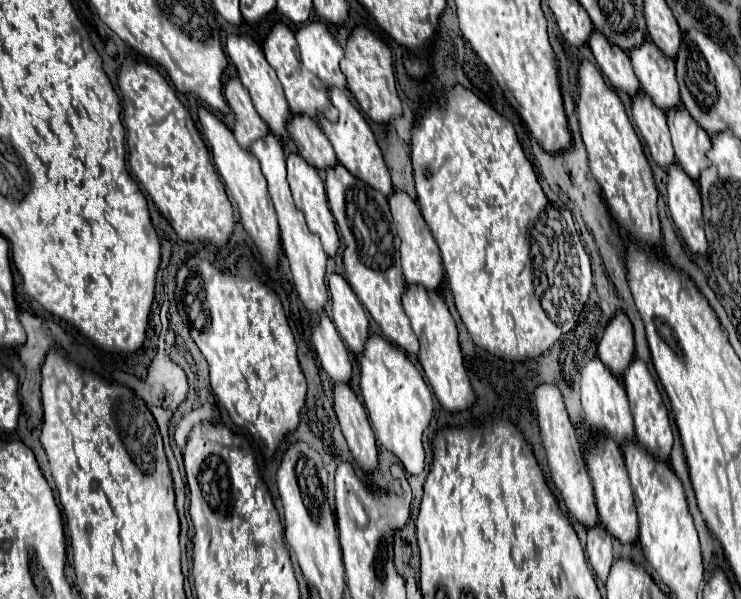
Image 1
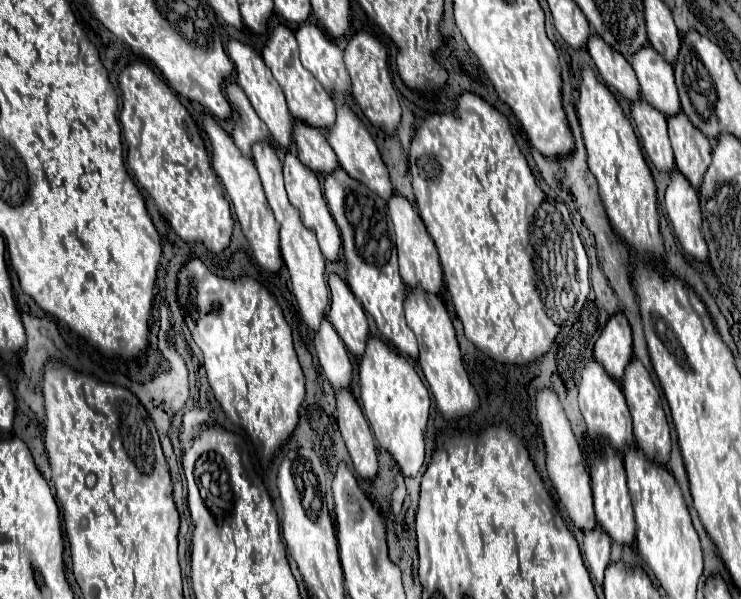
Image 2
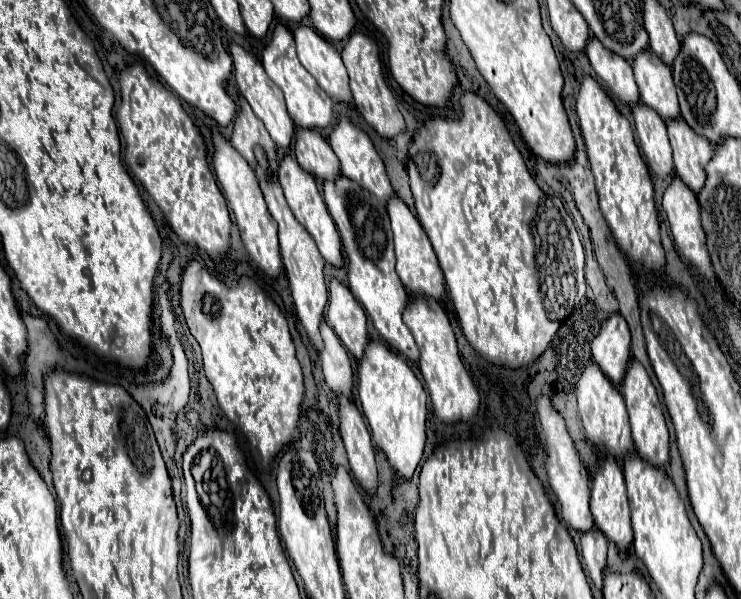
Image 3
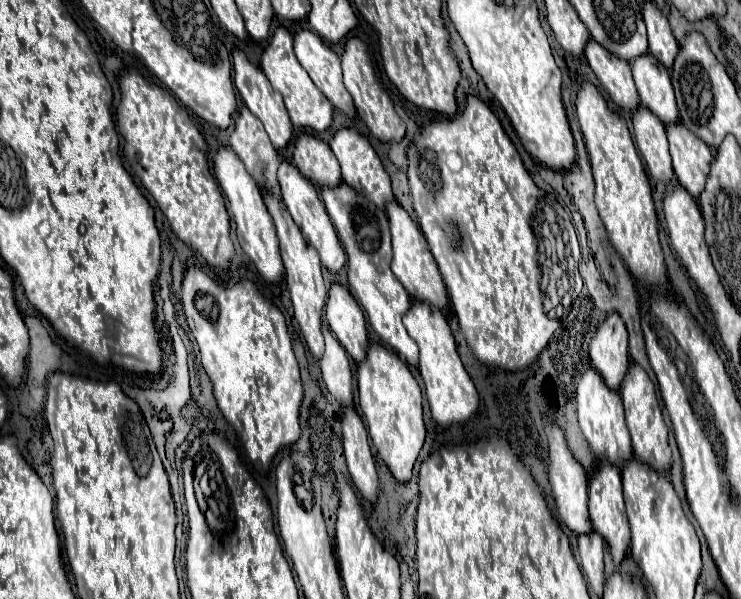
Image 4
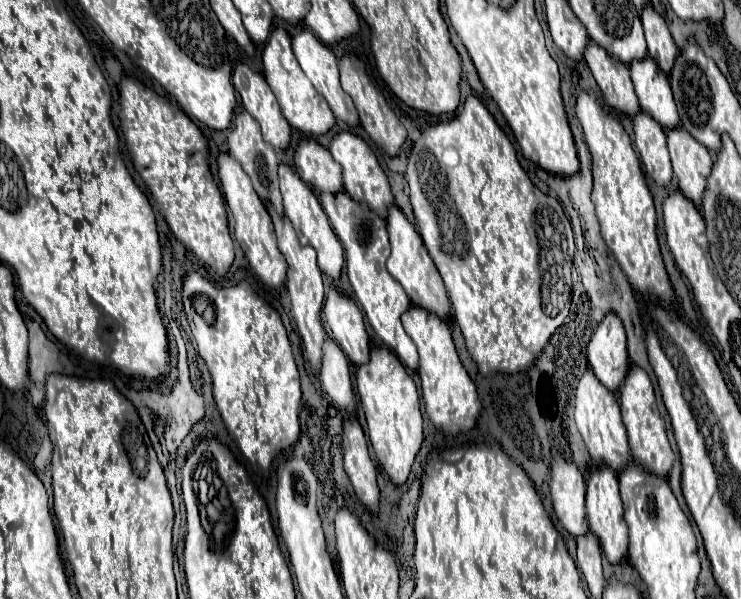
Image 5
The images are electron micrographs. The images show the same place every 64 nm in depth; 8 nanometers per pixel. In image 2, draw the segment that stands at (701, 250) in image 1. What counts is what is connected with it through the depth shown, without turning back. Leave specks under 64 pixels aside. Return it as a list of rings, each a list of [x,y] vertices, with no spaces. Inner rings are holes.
[[[672,172],[672,180],[666,188],[664,206],[674,230],[676,240],[680,242],[682,250],[696,260],[708,258],[706,240],[702,236],[702,212],[698,192],[690,186],[690,182],[678,172]]]

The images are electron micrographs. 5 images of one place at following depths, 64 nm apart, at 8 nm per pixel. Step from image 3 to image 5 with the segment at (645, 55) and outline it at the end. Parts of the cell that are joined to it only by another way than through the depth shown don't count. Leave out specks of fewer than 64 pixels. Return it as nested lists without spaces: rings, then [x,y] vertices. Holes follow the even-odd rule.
[[[634,60],[630,64],[630,76],[634,82],[636,96],[640,100],[642,112],[648,112],[662,128],[672,130],[680,126],[668,76],[660,72],[654,60]]]

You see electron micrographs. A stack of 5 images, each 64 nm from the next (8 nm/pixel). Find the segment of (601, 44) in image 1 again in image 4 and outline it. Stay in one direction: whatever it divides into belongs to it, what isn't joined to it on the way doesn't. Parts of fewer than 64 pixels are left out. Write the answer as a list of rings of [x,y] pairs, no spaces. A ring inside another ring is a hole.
[[[590,40],[586,46],[586,60],[616,106],[624,110],[638,108],[638,92],[628,62],[612,56],[606,48],[602,48],[594,40]]]

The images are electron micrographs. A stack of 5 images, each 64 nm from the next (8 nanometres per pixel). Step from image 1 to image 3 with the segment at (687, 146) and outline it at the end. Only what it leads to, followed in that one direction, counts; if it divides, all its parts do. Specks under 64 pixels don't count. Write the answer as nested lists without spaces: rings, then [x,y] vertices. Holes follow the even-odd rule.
[[[682,118],[668,120],[668,138],[674,154],[676,176],[692,190],[700,192],[706,180],[706,164],[712,158],[712,146],[704,136],[698,136]]]

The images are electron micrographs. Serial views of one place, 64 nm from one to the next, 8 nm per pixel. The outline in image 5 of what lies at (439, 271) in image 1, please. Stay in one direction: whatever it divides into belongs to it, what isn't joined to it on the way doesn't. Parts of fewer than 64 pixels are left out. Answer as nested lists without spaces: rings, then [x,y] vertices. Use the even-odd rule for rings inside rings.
[[[392,206],[388,210],[388,218],[386,218],[386,224],[388,224],[388,236],[390,236],[390,256],[386,260],[386,268],[388,272],[402,284],[402,288],[406,290],[410,302],[414,306],[420,306],[428,312],[434,312],[438,318],[446,318],[450,314],[450,300],[446,296],[446,288],[444,288],[444,282],[432,262],[432,258],[428,256],[424,244],[422,244],[422,238],[420,234],[416,232],[416,228],[406,220],[406,216],[400,212],[398,206]]]

